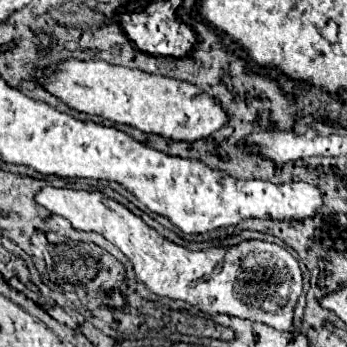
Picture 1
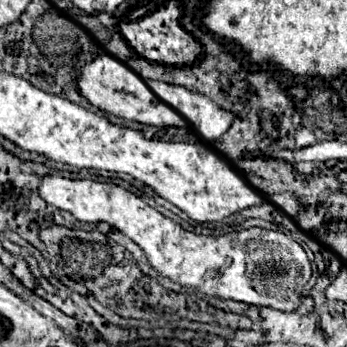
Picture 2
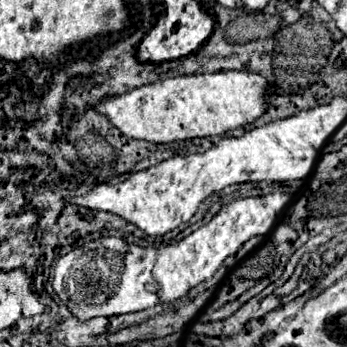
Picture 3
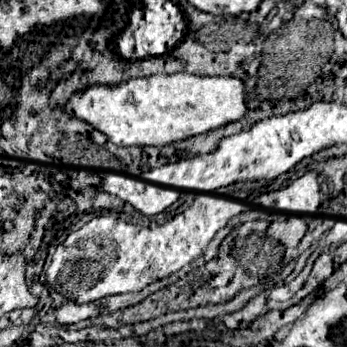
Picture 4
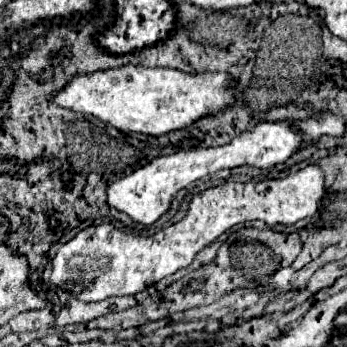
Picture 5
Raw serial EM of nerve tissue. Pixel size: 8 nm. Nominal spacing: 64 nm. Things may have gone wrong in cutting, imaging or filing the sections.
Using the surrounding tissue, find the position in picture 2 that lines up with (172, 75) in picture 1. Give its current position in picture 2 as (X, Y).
(164, 83)

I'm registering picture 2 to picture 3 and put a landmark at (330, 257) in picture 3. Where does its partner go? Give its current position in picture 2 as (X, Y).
(10, 259)

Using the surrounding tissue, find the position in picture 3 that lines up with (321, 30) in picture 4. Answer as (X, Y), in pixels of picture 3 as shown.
(318, 30)

